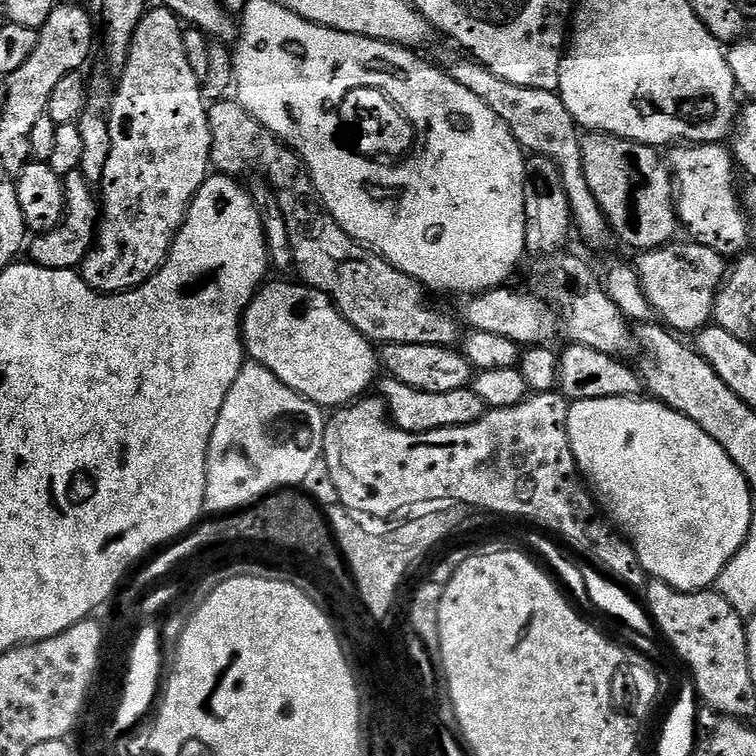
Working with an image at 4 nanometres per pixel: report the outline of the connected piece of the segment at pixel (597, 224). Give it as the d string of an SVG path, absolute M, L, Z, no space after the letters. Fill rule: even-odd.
M444 52L440 56L439 63L448 76L454 78L458 86L466 86L470 94L478 94L478 98L482 98L482 102L486 102L486 106L490 106L490 110L494 110L494 114L498 114L498 118L506 122L506 126L510 126L521 148L529 153L550 158L562 170L566 198L570 198L572 218L579 233L581 230L588 240L600 240L604 235L609 235L608 219L604 216L598 199L591 193L583 172L582 129L570 114L570 110L566 110L566 102L562 102L559 91L514 86L514 82L498 78L498 74L491 72L485 64L477 64L471 56L456 52Z

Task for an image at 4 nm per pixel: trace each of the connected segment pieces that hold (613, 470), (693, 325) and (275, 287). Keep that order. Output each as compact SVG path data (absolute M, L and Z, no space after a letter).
M631 396L630 398L594 398L593 400L571 401L568 406L570 450L574 450L576 465L580 468L585 481L594 489L599 503L603 505L607 515L614 521L615 527L627 537L633 550L638 554L645 573L652 580L666 582L679 592L703 592L715 585L722 570L726 570L726 562L730 562L730 558L734 558L734 554L738 554L742 542L746 542L750 522L754 519L754 512L752 512L754 492L749 488L748 480L742 474L742 470L738 470L738 466L730 458L730 454L726 454L726 450L722 450L722 446L718 446L718 442L714 442L714 438L710 438L710 434L703 432L691 418L666 407L659 400L644 399Z
M671 242L664 247L639 253L640 285L644 288L646 298L654 306L657 317L673 333L696 334L713 323L716 296L720 292L720 285L726 279L726 260L710 250L710 246L695 242L678 243Z
M303 282L272 283L265 283L261 287L244 312L242 335L245 353L255 363L266 366L283 384L325 410L335 410L361 399L367 393L364 391L372 383L372 387L377 383L376 371L379 373L382 368L372 341L346 322L344 315L336 309L335 302L324 292L310 288Z

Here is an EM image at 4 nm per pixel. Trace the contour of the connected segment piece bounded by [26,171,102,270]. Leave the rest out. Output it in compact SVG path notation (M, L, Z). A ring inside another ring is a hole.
M72 172L63 177L64 216L58 226L49 232L33 235L32 245L27 245L31 263L46 266L50 270L76 270L88 257L88 251L96 243L96 230L100 223L101 205L98 203L97 189L81 172Z

